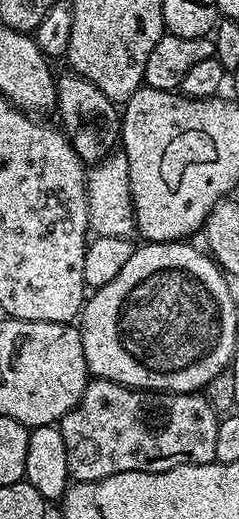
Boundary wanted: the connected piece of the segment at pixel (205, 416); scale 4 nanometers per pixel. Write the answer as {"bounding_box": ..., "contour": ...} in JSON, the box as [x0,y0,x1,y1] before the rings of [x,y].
{"bounding_box":[59,378,220,483],"contour":[[[93,378],[88,387],[82,393],[80,403],[70,413],[63,415],[59,421],[59,429],[62,433],[62,441],[66,445],[66,461],[68,462],[68,474],[77,483],[93,483],[102,481],[106,477],[114,477],[118,473],[130,473],[131,471],[169,471],[178,465],[202,465],[203,463],[215,463],[216,447],[218,438],[218,425],[220,419],[216,411],[204,400],[205,396],[200,393],[190,395],[169,395],[162,391],[139,391],[126,385],[118,385],[109,379]]]}

